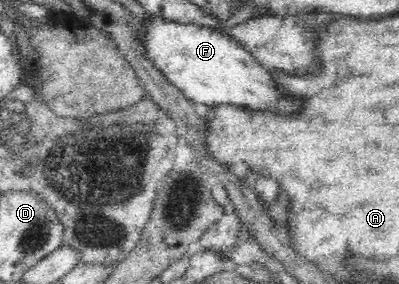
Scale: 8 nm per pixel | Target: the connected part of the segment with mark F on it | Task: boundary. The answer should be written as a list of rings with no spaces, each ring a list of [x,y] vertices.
[[[155,17],[151,27],[143,31],[149,50],[147,56],[165,72],[171,83],[196,104],[213,109],[220,106],[245,107],[283,117],[295,117],[305,107],[301,95],[283,89],[275,75],[269,73],[248,51],[208,27],[169,23]]]

